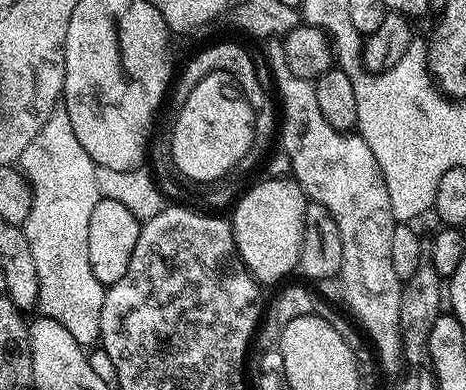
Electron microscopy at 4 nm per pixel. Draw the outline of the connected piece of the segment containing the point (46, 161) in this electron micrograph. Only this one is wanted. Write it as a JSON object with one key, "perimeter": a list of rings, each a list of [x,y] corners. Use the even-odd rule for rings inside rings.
{"perimeter":[[[62,105],[52,110],[38,135],[30,141],[18,158],[19,168],[32,186],[32,206],[30,215],[26,215],[23,230],[26,242],[30,245],[30,254],[34,259],[34,271],[38,281],[38,293],[35,308],[39,316],[49,317],[62,326],[83,347],[92,347],[100,340],[100,320],[106,286],[94,279],[88,259],[88,232],[90,215],[96,204],[102,199],[94,176],[96,166],[74,135],[69,116]]]}

